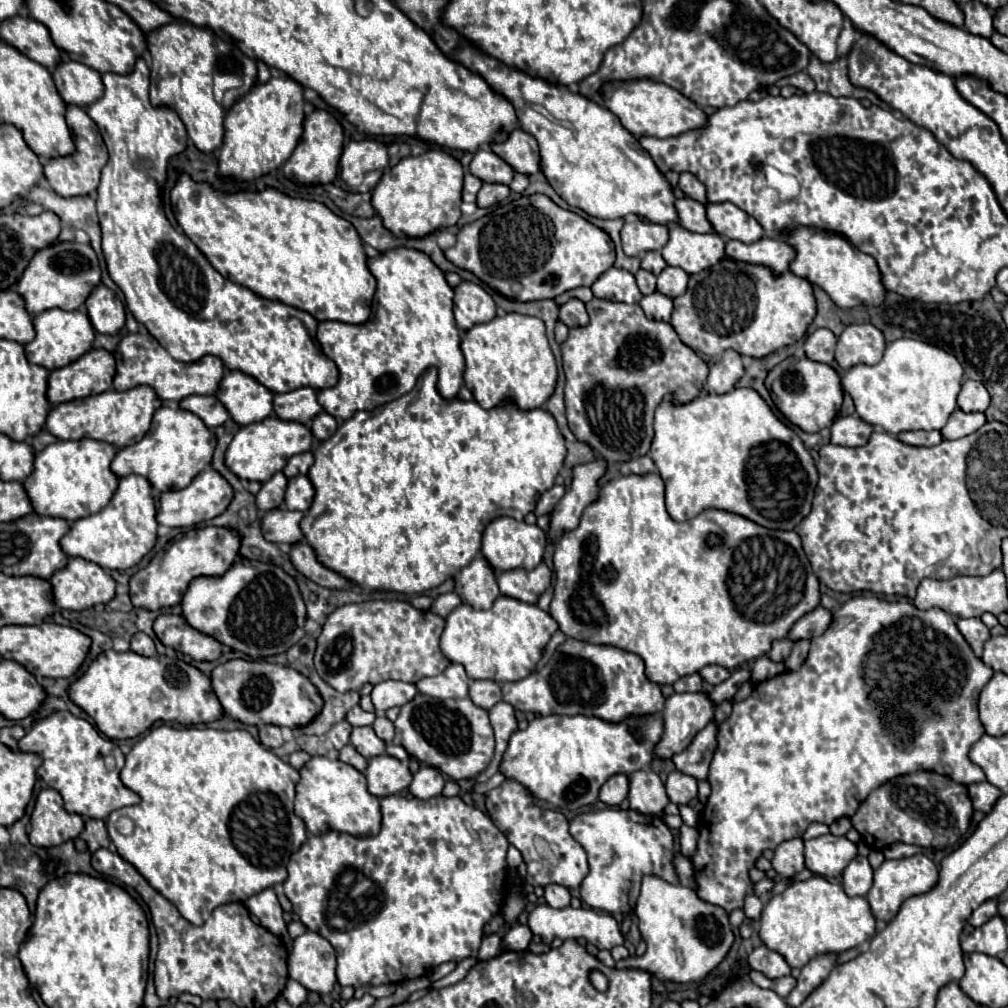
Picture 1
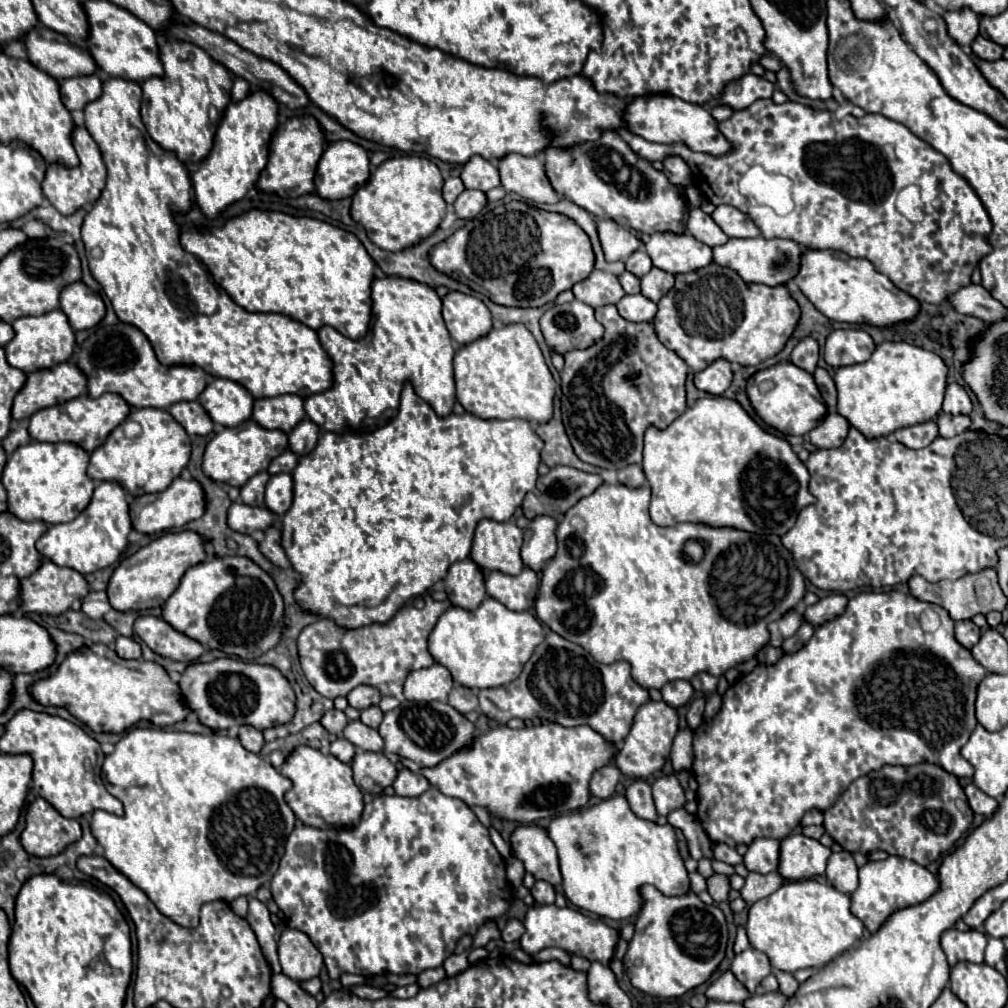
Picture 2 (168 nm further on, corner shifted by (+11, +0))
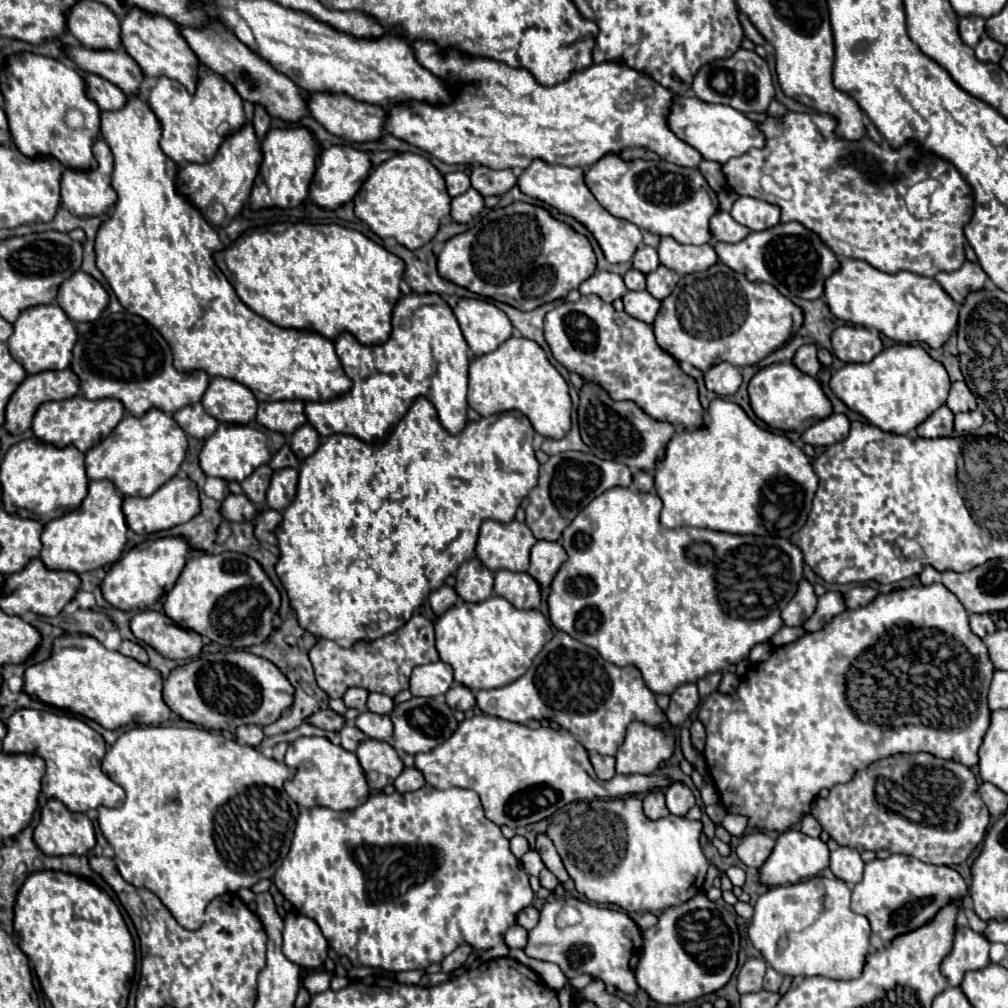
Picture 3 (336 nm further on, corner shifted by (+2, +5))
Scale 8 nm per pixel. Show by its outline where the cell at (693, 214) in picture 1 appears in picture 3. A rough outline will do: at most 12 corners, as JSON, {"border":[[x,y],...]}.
{"border":[[729,212],[711,216],[709,230],[717,242],[739,242],[751,232]]}

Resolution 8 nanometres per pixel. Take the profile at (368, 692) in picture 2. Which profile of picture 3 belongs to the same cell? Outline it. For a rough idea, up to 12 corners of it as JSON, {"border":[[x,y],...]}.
{"border":[[351,688],[343,702],[347,708],[367,710],[367,690]]}

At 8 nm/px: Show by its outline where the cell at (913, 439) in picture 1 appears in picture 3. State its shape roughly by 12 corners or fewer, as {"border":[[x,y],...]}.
{"border":[[935,410],[917,426],[921,438],[953,436],[953,414]]}

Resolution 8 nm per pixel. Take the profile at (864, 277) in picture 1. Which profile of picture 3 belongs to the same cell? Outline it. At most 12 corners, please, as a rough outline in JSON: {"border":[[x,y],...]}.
{"border":[[839,260],[837,318],[939,348],[957,304],[935,282]]}

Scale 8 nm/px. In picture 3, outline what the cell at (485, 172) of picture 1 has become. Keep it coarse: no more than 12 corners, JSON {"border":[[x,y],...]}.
{"border":[[475,166],[471,186],[483,196],[505,194],[517,182],[507,170]]}

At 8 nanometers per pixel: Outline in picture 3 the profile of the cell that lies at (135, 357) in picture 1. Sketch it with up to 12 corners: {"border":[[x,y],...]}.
{"border":[[129,312],[73,348],[85,398],[133,416],[199,402],[203,370],[175,370],[163,336]]}

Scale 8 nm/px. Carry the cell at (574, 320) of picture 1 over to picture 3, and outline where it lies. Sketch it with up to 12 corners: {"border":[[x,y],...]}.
{"border":[[599,296],[545,316],[551,354],[655,420],[703,424],[697,384]]}

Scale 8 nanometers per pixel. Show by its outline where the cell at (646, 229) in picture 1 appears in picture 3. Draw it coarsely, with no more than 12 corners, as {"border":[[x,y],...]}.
{"border":[[533,160],[517,178],[531,198],[583,222],[607,262],[627,262],[641,228],[611,216],[583,168]]}

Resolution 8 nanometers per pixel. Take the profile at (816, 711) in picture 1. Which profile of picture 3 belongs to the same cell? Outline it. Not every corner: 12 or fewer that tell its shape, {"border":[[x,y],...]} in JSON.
{"border":[[943,584],[709,694],[749,830],[893,754],[979,762],[993,664]]}

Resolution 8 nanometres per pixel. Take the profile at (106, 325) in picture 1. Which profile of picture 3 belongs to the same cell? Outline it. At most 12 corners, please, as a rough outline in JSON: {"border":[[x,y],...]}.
{"border":[[79,270],[61,284],[57,302],[73,322],[93,322],[109,294]]}

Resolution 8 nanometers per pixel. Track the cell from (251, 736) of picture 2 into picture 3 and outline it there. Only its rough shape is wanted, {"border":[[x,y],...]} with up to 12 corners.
{"border":[[239,726],[237,740],[247,746],[263,742],[261,726]]}

